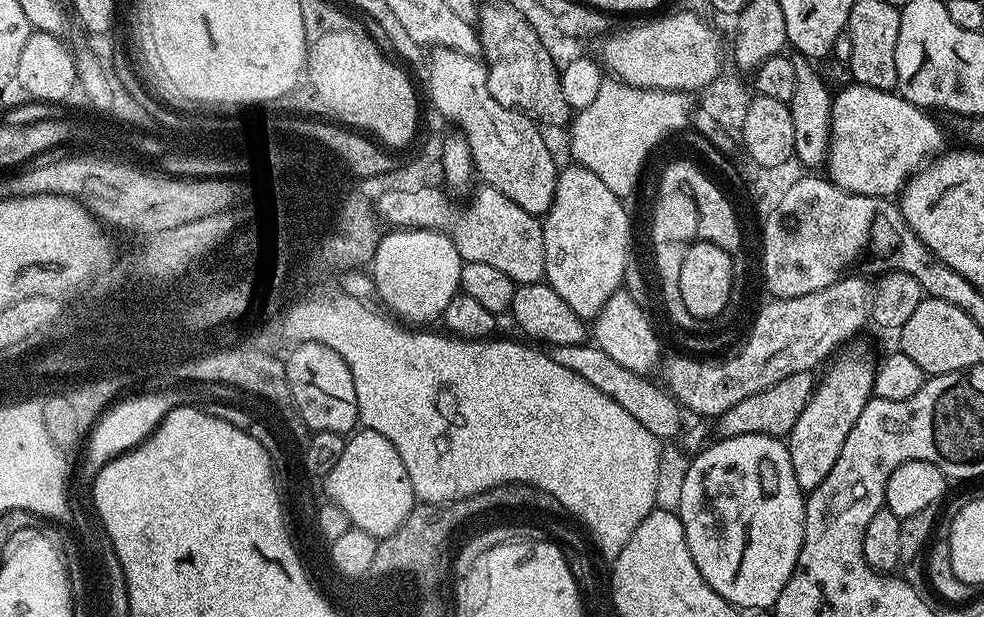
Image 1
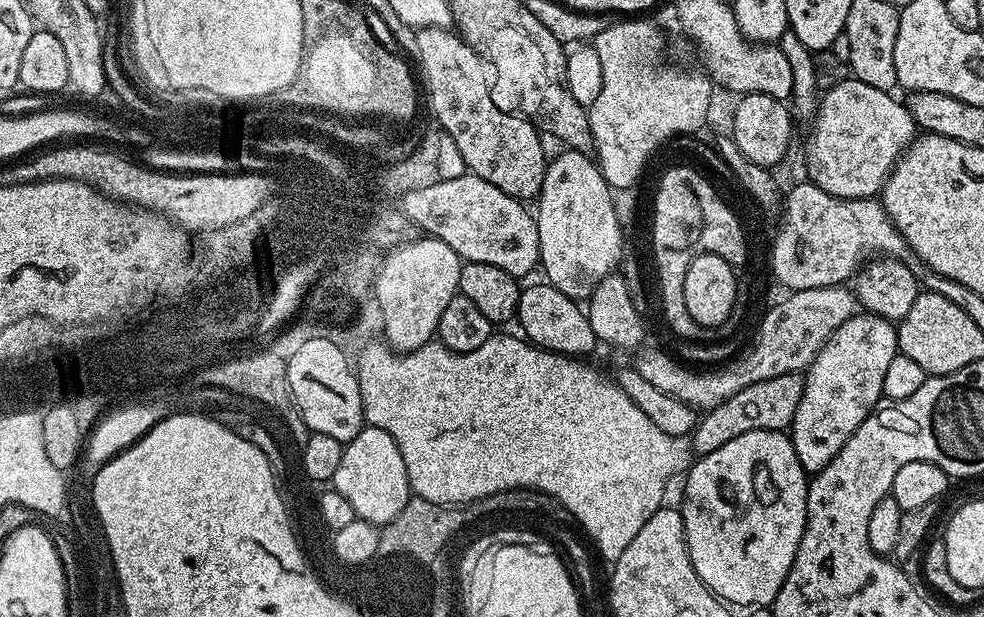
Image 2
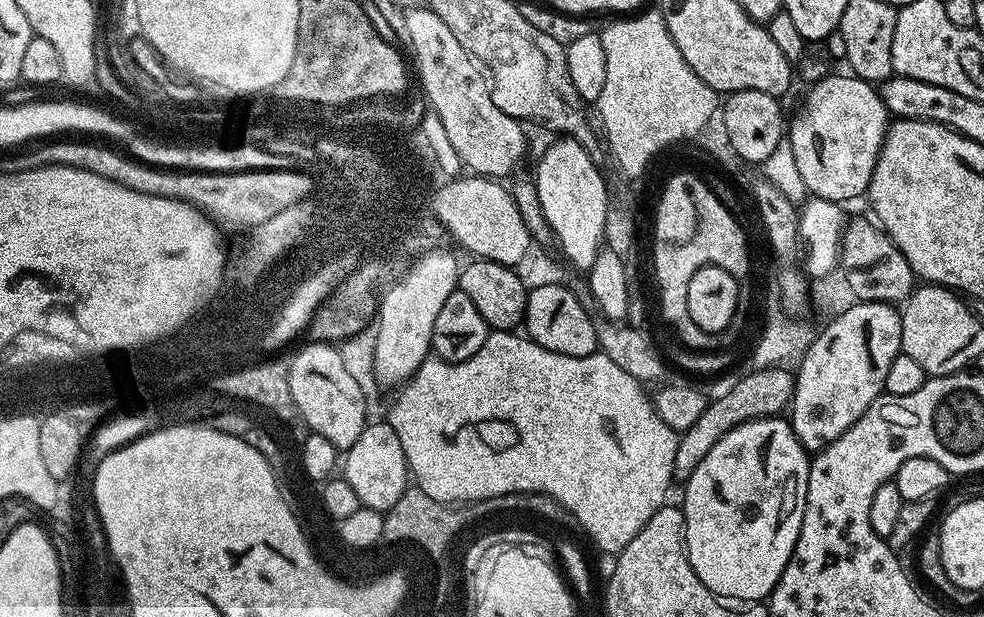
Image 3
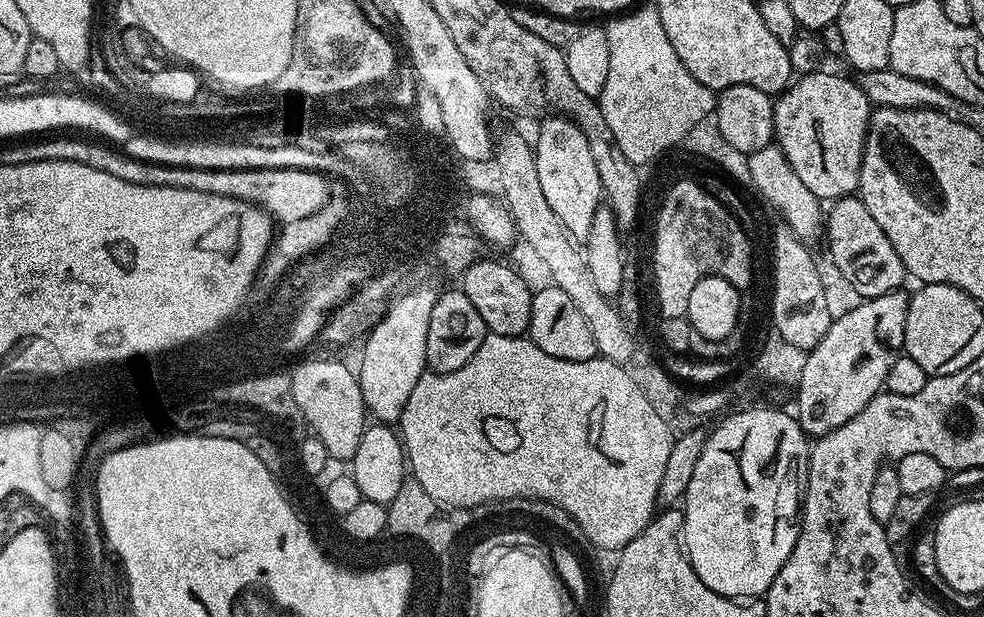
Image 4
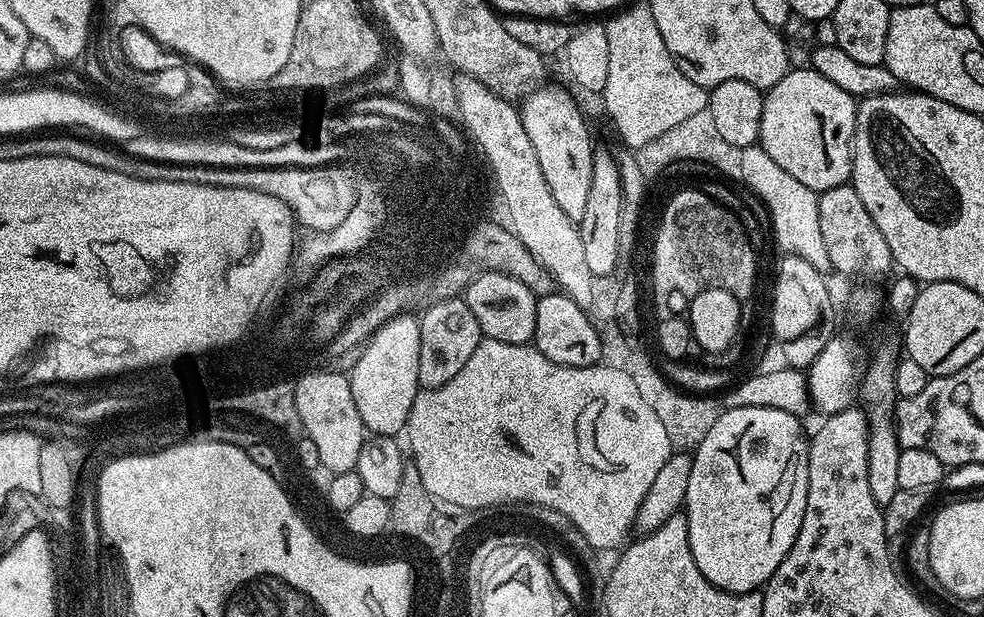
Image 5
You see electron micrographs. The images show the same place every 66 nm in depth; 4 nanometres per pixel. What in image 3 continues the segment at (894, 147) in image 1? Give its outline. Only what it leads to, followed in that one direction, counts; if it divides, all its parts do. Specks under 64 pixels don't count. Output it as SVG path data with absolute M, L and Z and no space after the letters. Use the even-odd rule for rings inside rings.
M851 74L827 76L807 91L796 117L791 117L786 128L786 143L794 150L794 162L798 162L804 187L823 200L861 199L874 174L890 113L873 85Z

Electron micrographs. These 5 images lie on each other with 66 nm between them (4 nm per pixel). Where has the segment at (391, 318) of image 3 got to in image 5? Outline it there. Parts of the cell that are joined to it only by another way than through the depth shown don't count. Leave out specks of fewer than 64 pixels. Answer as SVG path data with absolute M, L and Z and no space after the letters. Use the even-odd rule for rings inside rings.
M415 315L396 316L372 335L356 357L350 379L354 406L362 414L362 422L369 433L377 436L396 436L408 427L410 406L421 391L418 378L418 350L420 349L420 321Z

